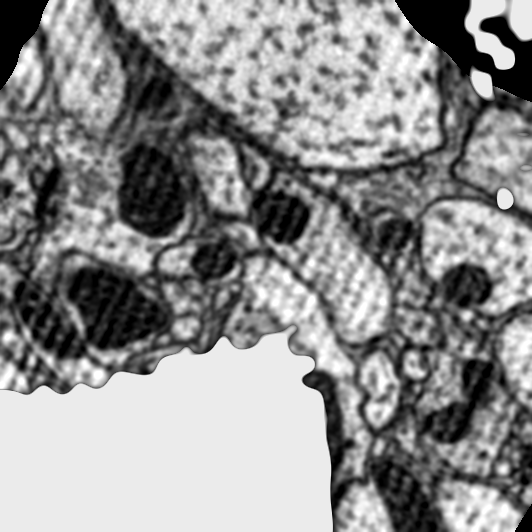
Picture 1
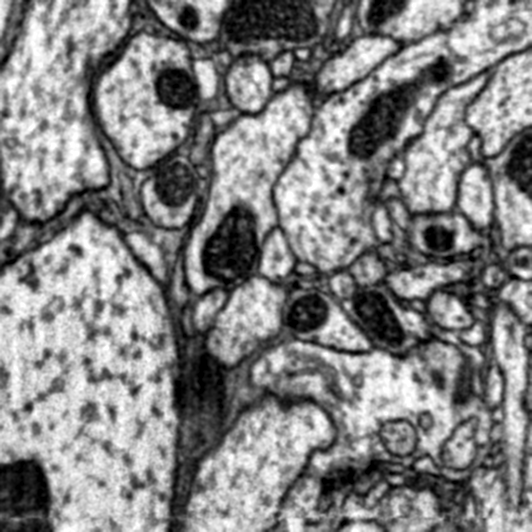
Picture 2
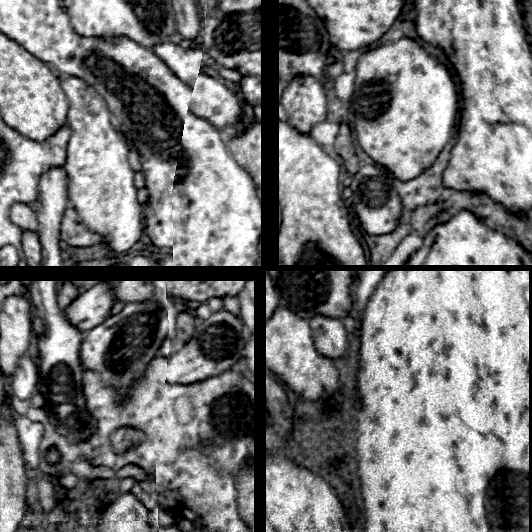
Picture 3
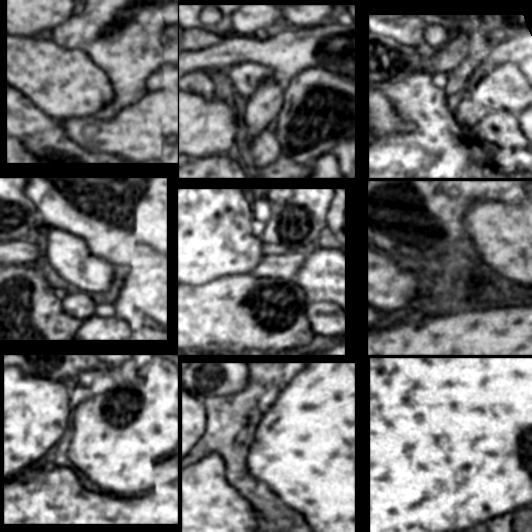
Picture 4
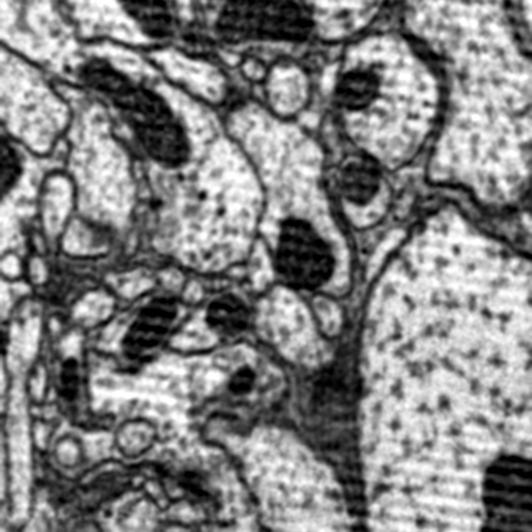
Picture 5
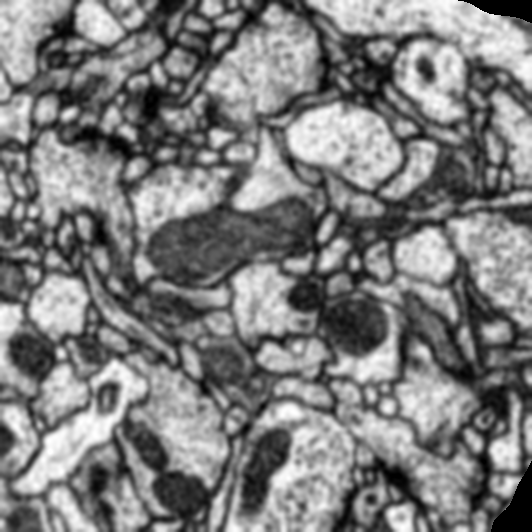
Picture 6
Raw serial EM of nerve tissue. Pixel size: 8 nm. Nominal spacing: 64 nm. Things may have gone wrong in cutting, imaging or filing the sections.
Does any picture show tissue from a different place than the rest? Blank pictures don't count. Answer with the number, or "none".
6

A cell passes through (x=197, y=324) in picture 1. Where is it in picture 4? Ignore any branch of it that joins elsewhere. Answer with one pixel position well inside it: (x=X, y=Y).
(x=266, y=149)

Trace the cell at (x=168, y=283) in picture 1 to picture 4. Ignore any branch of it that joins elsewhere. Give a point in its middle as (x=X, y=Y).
(x=287, y=168)

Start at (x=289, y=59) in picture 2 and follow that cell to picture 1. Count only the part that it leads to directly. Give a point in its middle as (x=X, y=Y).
(x=412, y=365)

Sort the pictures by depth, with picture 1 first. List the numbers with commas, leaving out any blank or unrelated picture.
1, 4, 3, 5, 2

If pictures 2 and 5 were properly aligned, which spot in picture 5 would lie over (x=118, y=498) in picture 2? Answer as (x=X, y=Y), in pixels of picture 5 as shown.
(x=413, y=498)

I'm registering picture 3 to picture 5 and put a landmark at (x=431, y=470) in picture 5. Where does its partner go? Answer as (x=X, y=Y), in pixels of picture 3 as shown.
(x=428, y=486)

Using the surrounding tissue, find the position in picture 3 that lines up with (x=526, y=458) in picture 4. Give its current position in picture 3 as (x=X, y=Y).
(x=518, y=472)

